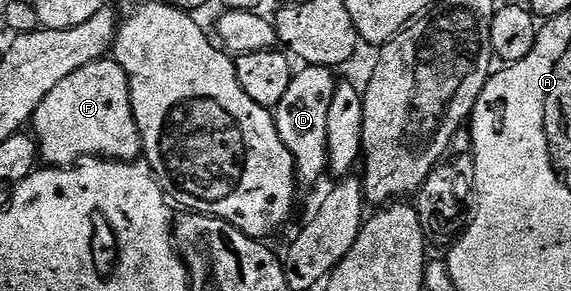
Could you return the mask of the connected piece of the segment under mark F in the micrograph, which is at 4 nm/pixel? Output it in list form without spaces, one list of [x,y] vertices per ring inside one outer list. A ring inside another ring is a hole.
[[[112,58],[95,60],[82,66],[82,70],[74,70],[70,78],[62,78],[62,82],[42,98],[38,110],[32,115],[30,128],[36,137],[39,159],[53,168],[66,168],[89,158],[135,161],[144,151],[132,109],[128,75]]]

